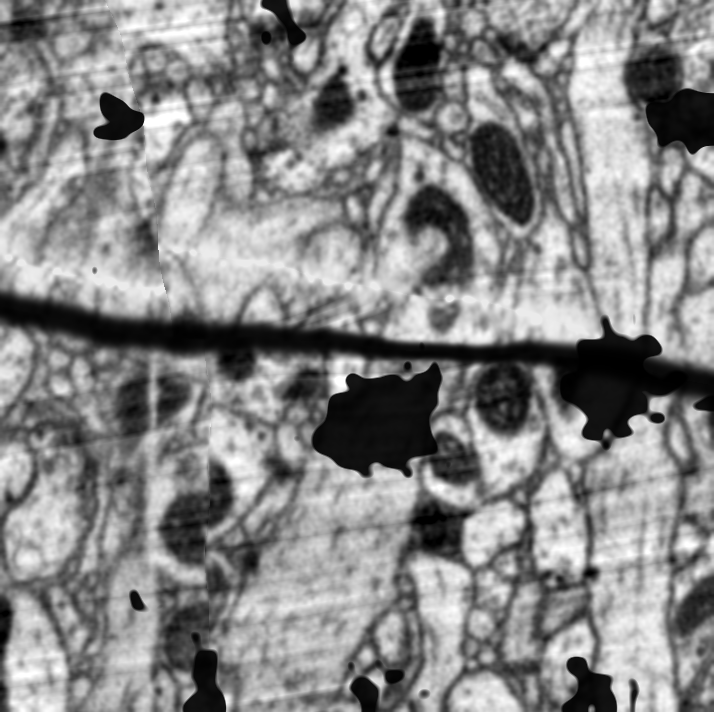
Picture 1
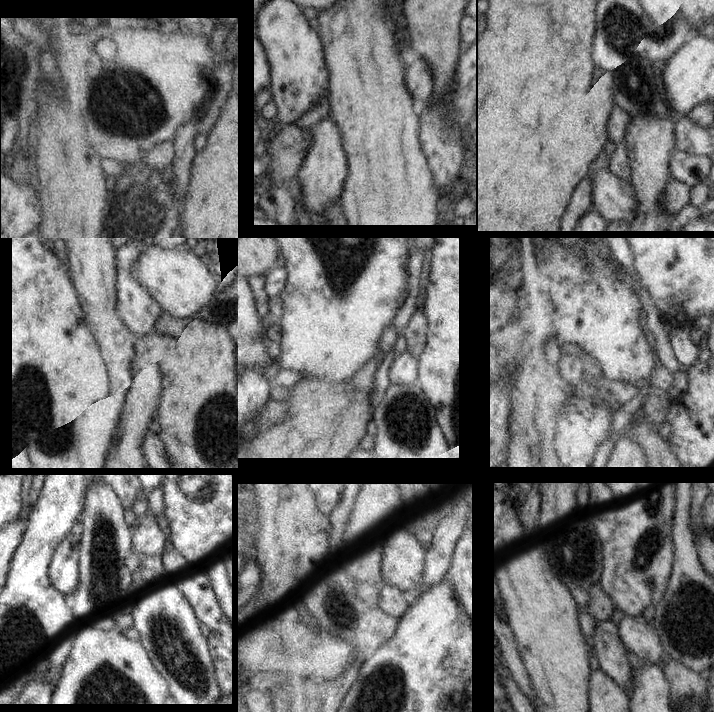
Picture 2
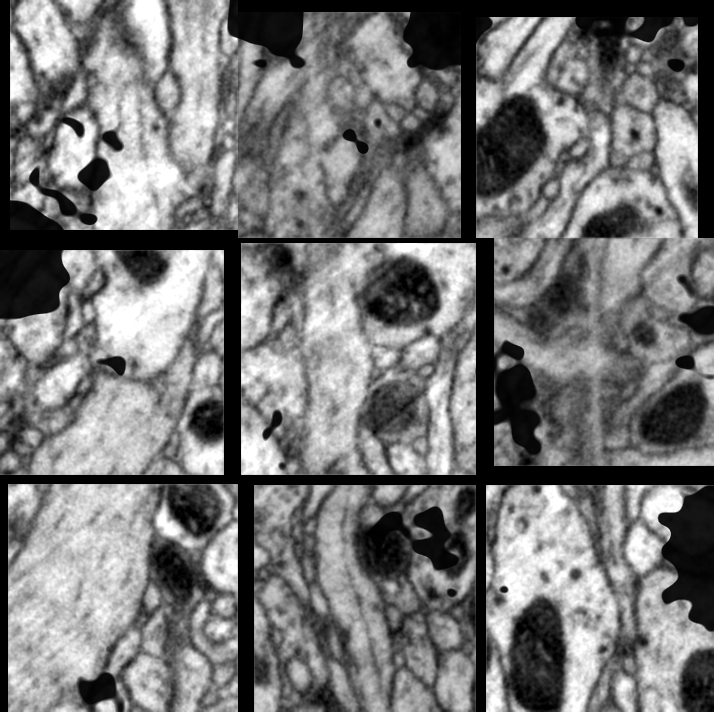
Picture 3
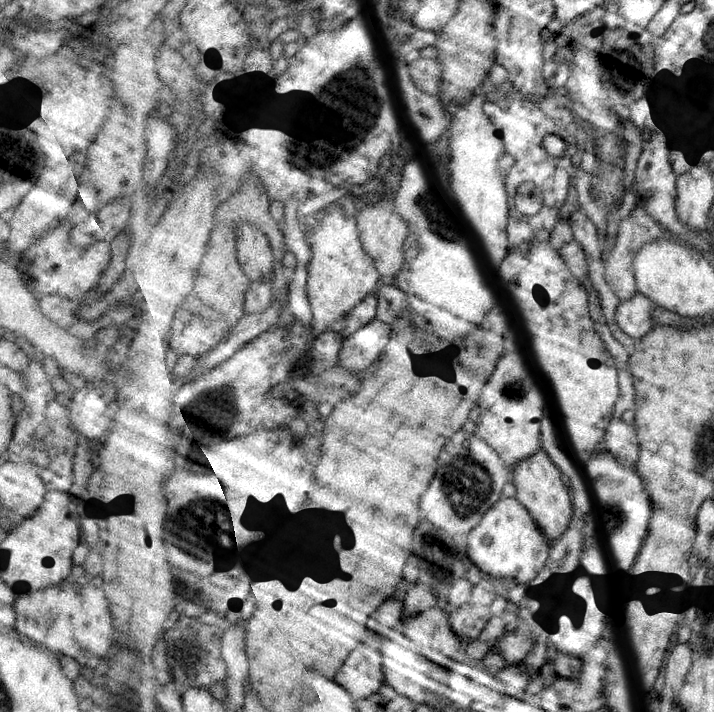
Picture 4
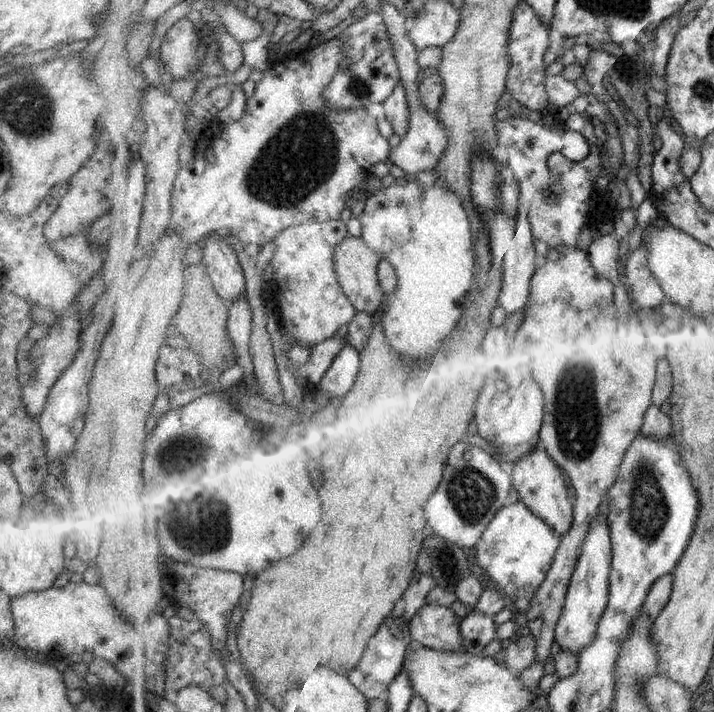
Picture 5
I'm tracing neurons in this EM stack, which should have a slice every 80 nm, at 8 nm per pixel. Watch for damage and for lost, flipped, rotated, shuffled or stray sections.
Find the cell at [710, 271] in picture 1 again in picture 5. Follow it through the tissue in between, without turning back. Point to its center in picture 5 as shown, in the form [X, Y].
[712, 183]

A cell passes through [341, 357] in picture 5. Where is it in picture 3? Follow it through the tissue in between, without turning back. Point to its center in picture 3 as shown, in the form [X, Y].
[57, 390]

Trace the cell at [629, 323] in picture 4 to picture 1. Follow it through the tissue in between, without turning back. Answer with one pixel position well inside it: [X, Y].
[697, 203]

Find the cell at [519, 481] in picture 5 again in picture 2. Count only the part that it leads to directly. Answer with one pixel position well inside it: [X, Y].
[300, 75]

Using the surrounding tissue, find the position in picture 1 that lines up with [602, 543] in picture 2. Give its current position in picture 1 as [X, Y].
[675, 65]

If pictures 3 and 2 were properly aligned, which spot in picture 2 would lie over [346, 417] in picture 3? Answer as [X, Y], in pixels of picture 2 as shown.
[86, 235]

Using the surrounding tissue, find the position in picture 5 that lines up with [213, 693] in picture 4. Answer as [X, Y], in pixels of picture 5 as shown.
[205, 689]

